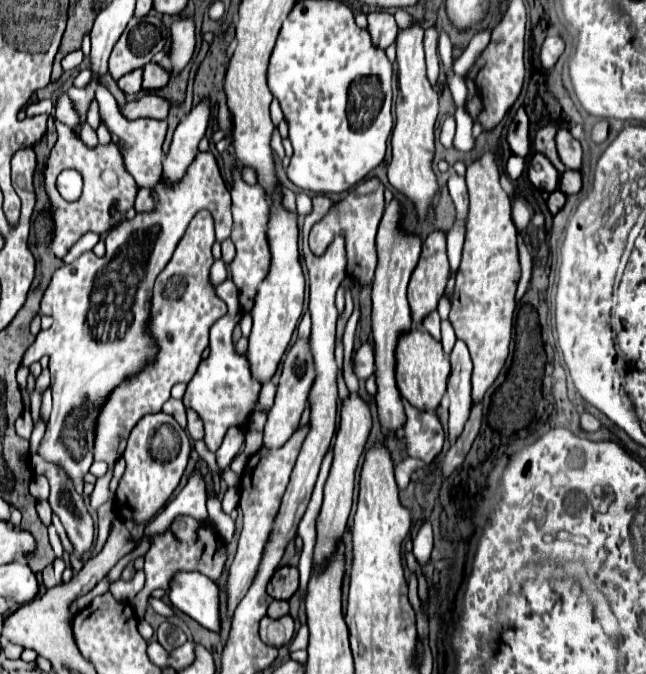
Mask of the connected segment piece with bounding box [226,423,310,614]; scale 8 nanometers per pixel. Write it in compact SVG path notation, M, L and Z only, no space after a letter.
M309 423L305 426L306 428L296 430L292 434L292 438L282 448L278 448L278 450L260 448L246 464L246 474L248 474L248 478L252 478L252 490L248 492L248 496L246 496L244 488L240 492L240 508L242 508L242 514L244 514L244 528L242 528L242 534L240 534L240 540L238 540L238 550L236 550L234 562L232 562L230 570L228 570L228 582L226 582L228 612L230 614L236 610L236 606L240 604L240 600L244 598L244 594L248 592L248 588L250 588L254 576L256 576L256 570L258 570L266 540L268 540L270 530L272 530L274 516L276 516L276 512L280 508L280 500L282 500L290 480L290 472L292 472L296 458L300 454L298 442L304 442L306 432L310 428Z

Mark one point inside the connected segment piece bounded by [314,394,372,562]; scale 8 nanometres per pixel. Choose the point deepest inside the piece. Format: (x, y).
(355, 421)

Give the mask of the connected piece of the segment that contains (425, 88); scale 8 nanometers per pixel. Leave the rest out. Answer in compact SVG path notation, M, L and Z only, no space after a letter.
M414 22L410 28L398 30L396 36L396 66L398 66L398 98L396 98L396 126L392 130L392 162L388 166L388 180L390 184L406 194L414 204L420 216L426 216L428 204L432 200L432 196L438 192L438 182L436 182L436 174L432 170L432 156L434 156L434 122L438 116L438 94L436 90L430 86L428 78L426 78L426 64L424 64L424 50L422 50L422 36L424 36L424 28Z

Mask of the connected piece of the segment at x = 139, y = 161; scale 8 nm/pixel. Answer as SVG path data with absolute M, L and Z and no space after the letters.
M98 86L95 92L99 104L100 122L108 128L112 142L118 144L120 154L124 156L124 166L130 176L134 176L134 182L138 188L154 188L156 182L162 176L162 142L166 136L166 120L154 120L154 118L140 118L140 120L128 120L120 114L120 108L106 86Z

